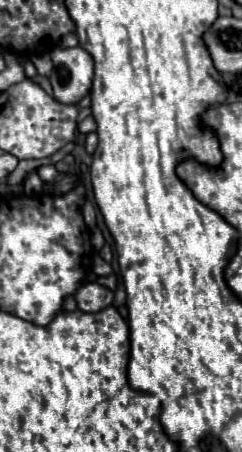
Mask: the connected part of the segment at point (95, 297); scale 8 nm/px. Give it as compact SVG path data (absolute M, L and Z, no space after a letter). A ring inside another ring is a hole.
M87 283L87 285L81 285L75 293L75 301L77 301L77 307L85 313L97 313L109 305L113 305L113 291L99 285L99 283Z

